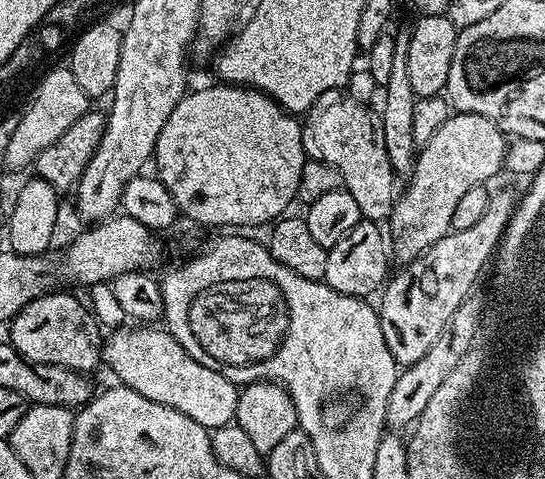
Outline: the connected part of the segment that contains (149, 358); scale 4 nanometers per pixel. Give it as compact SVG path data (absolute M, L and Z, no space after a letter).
M140 324L136 330L116 328L103 339L102 362L116 373L115 381L121 386L134 388L134 392L170 407L177 415L185 414L192 422L205 426L208 432L217 430L236 417L240 390L236 383L226 380L222 372L198 364L167 329L152 324Z

